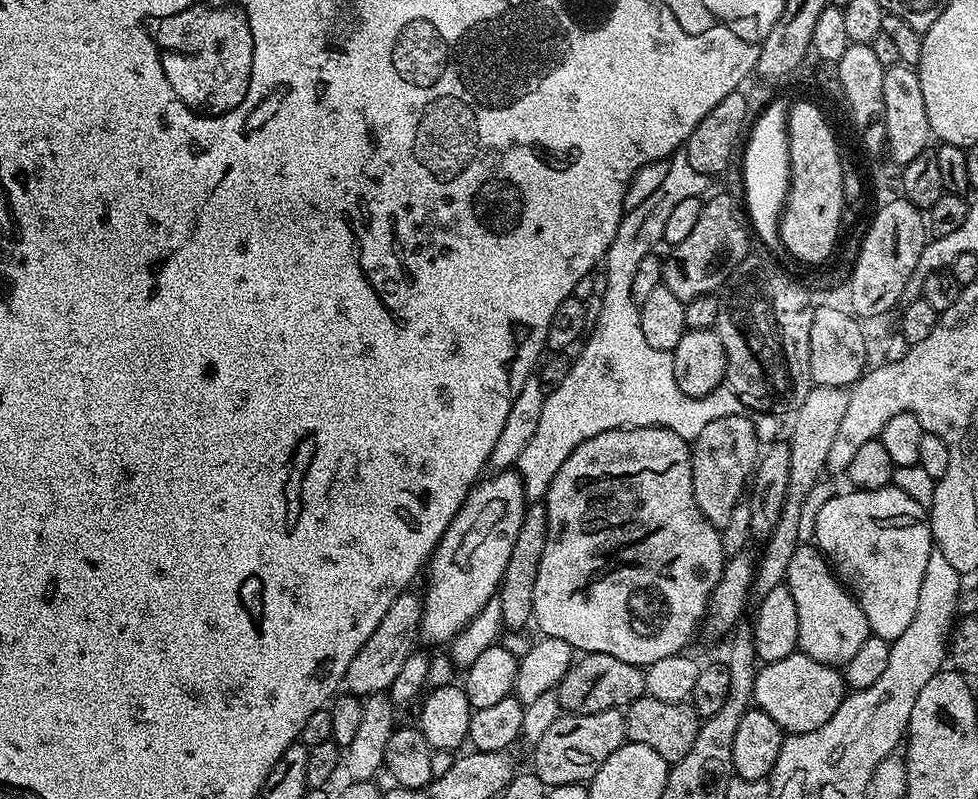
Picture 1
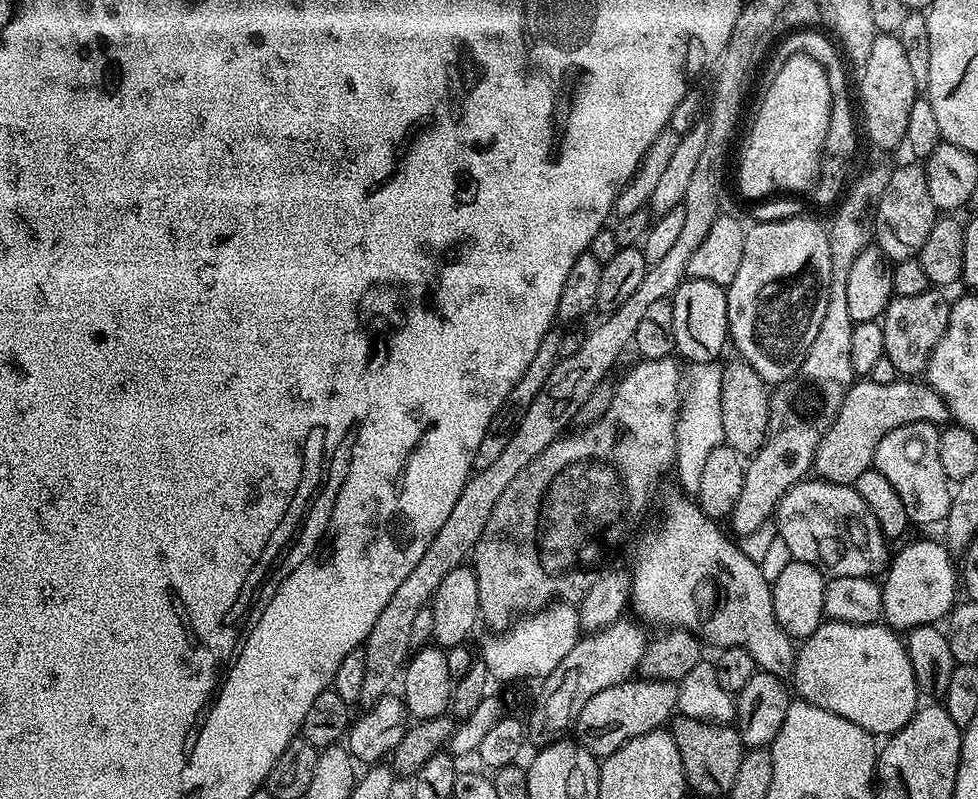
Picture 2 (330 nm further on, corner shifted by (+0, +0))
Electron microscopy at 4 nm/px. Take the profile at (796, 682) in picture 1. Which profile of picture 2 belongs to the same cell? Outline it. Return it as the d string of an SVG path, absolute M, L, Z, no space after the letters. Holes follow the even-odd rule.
M828 620L821 624L818 630L814 630L814 634L810 634L799 645L794 669L795 695L807 704L846 718L846 722L854 722L854 726L862 726L862 730L871 732L877 738L887 738L902 730L902 726L906 726L906 722L910 722L910 718L916 713L922 693L916 685L914 666L908 657L905 641L901 637L899 640L895 635L899 636L884 622L847 624L841 620Z

